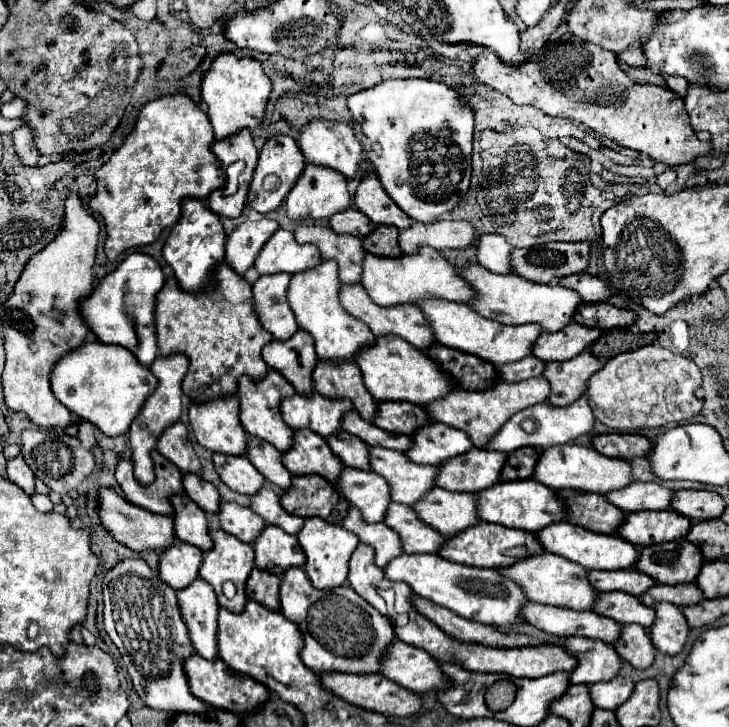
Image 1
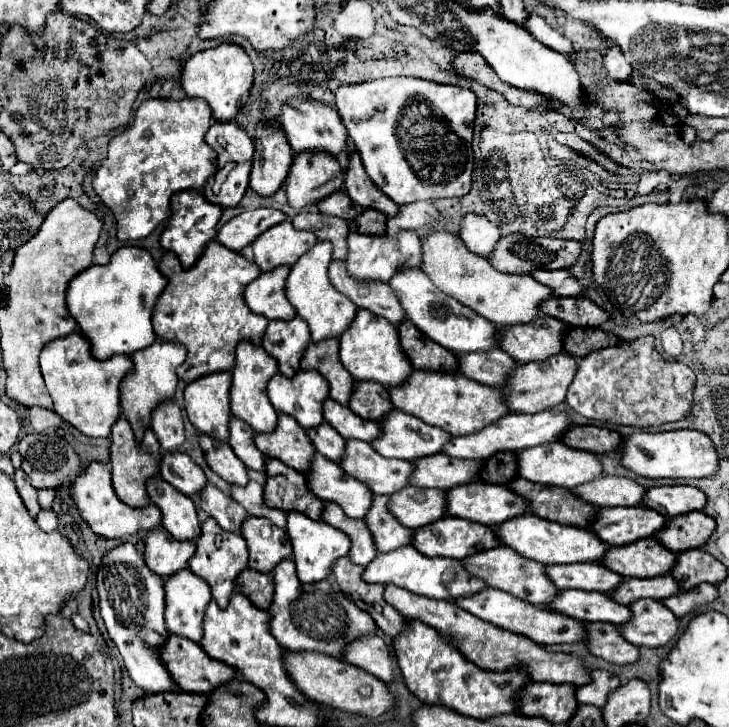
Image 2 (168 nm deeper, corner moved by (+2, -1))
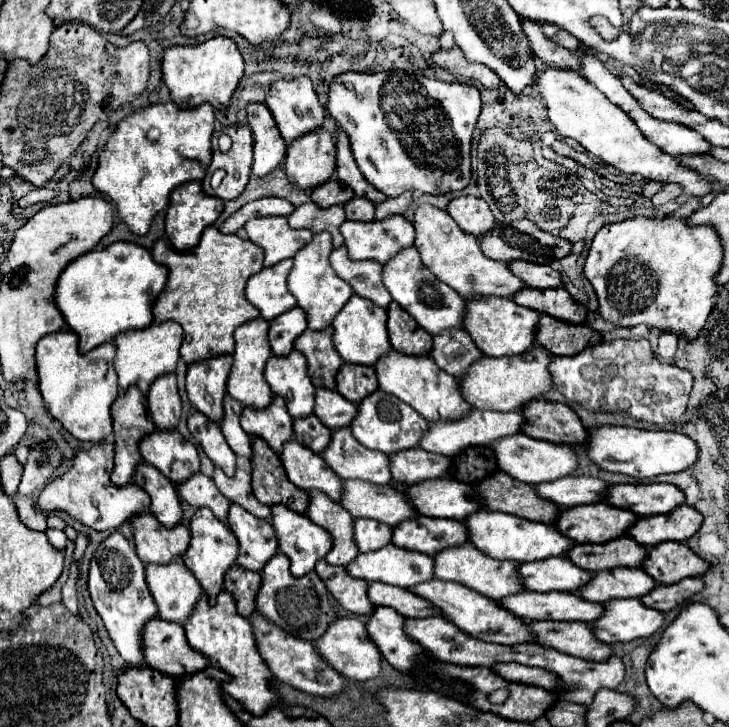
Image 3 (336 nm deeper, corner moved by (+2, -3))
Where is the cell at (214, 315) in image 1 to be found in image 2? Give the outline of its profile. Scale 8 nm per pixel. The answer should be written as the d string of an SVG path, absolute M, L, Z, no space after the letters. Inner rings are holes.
M212 240L206 244L198 262L188 270L182 268L180 260L172 252L164 252L160 272L166 276L168 284L156 300L152 326L158 338L186 346L188 356L182 366L178 366L178 378L192 382L206 374L232 370L234 348L240 340L252 340L256 344L262 342L268 318L254 314L244 302L244 288L262 274L254 262Z

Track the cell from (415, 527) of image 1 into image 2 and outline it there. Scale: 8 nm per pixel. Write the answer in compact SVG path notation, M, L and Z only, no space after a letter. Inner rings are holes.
M374 496L374 502L364 516L364 522L372 534L372 540L376 544L378 552L390 552L404 544L410 544L414 530L406 530L396 518L392 518L388 510L388 498Z

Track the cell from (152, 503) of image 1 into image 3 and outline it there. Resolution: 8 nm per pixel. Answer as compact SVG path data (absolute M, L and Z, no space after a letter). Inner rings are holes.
M128 388L124 394L120 394L116 398L116 402L112 404L112 420L114 420L114 450L116 450L116 456L114 456L114 470L110 474L110 480L112 484L116 484L118 488L122 486L128 486L132 482L132 476L134 476L134 470L136 466L142 462L142 456L140 456L140 450L138 450L138 444L142 442L142 438L150 436L156 426L152 422L152 416L148 414L148 408L146 408L146 398L140 394L138 388Z

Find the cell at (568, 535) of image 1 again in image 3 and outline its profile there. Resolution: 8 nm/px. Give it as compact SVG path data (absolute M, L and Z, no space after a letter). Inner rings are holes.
M492 510L476 512L476 516L472 514L466 520L466 526L468 526L468 538L478 550L486 552L492 558L514 560L520 564L532 562L532 560L546 560L554 556L566 556L568 548L574 548L576 544L570 538L566 538L556 526L536 524L524 518L516 518L516 516L508 516L504 512L492 512Z

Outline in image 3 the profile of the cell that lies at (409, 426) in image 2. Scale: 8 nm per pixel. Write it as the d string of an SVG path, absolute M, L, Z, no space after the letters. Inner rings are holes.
M376 390L368 398L364 398L362 404L358 404L358 416L354 418L350 426L352 434L360 444L364 444L370 450L378 450L384 454L394 454L408 448L418 448L422 436L428 432L428 422L408 404L400 402L398 398Z

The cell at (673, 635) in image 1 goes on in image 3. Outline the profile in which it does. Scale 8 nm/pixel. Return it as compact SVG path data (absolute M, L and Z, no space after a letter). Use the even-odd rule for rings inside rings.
M638 598L610 600L604 614L592 622L598 640L606 644L624 644L638 638L650 638L664 624L664 614L640 604Z

